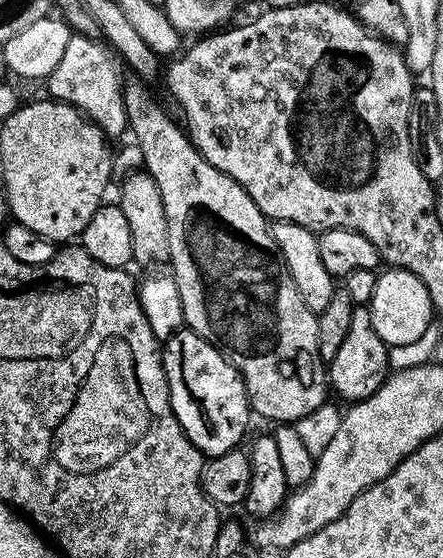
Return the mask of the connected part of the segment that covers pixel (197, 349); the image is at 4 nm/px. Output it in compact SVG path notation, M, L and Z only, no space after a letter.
M179 330L165 341L162 365L166 371L172 410L187 439L202 451L203 457L219 456L239 447L243 443L242 435L252 421L252 409L242 375L226 355L200 334Z

